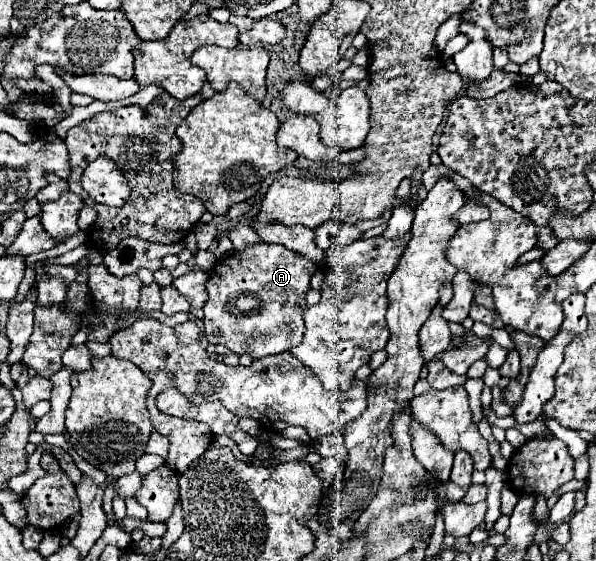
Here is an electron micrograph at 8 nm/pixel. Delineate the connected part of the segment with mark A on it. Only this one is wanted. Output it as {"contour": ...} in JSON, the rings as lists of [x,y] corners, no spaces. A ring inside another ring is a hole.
{"contour":[[[252,245],[244,251],[234,251],[216,263],[216,267],[208,273],[208,301],[204,305],[204,333],[210,345],[224,345],[236,355],[248,353],[252,359],[276,355],[290,351],[304,337],[304,319],[302,313],[306,309],[306,291],[310,289],[310,277],[316,271],[316,265],[302,257],[296,251],[290,251],[282,245]]]}

